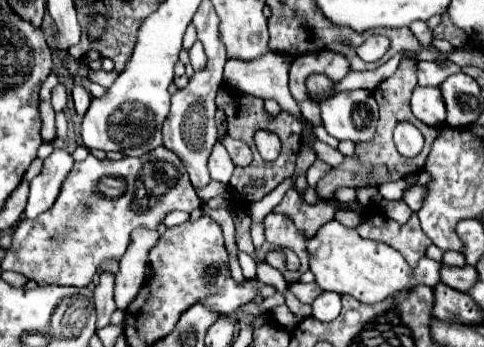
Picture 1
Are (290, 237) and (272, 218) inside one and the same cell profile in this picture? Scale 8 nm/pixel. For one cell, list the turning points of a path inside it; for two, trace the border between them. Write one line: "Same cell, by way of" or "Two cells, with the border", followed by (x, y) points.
Same cell, by way of (278, 231)

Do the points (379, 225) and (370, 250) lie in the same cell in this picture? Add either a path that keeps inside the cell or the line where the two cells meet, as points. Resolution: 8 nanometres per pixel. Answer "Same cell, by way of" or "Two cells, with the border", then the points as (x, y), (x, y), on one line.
Two cells, with the border (356, 228), (357, 233), (363, 239), (380, 241), (399, 251), (412, 268), (416, 268), (418, 262), (425, 256)

